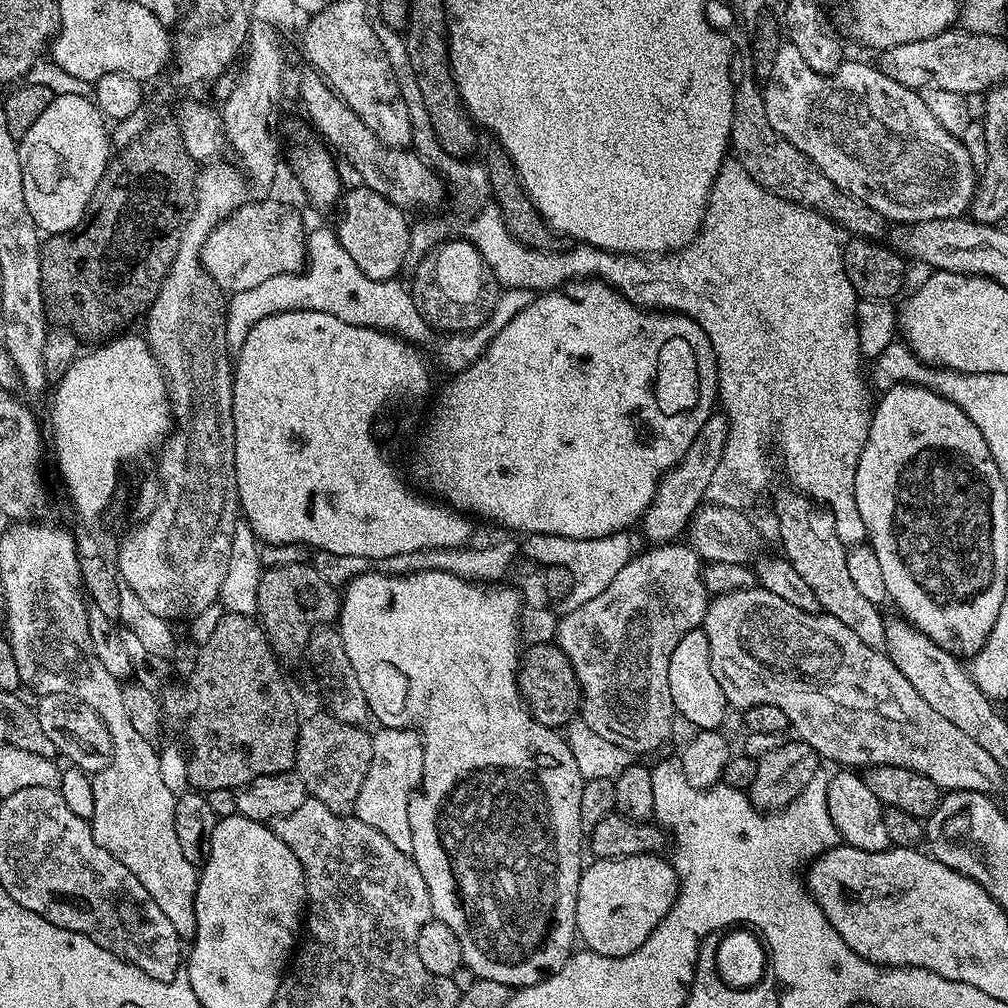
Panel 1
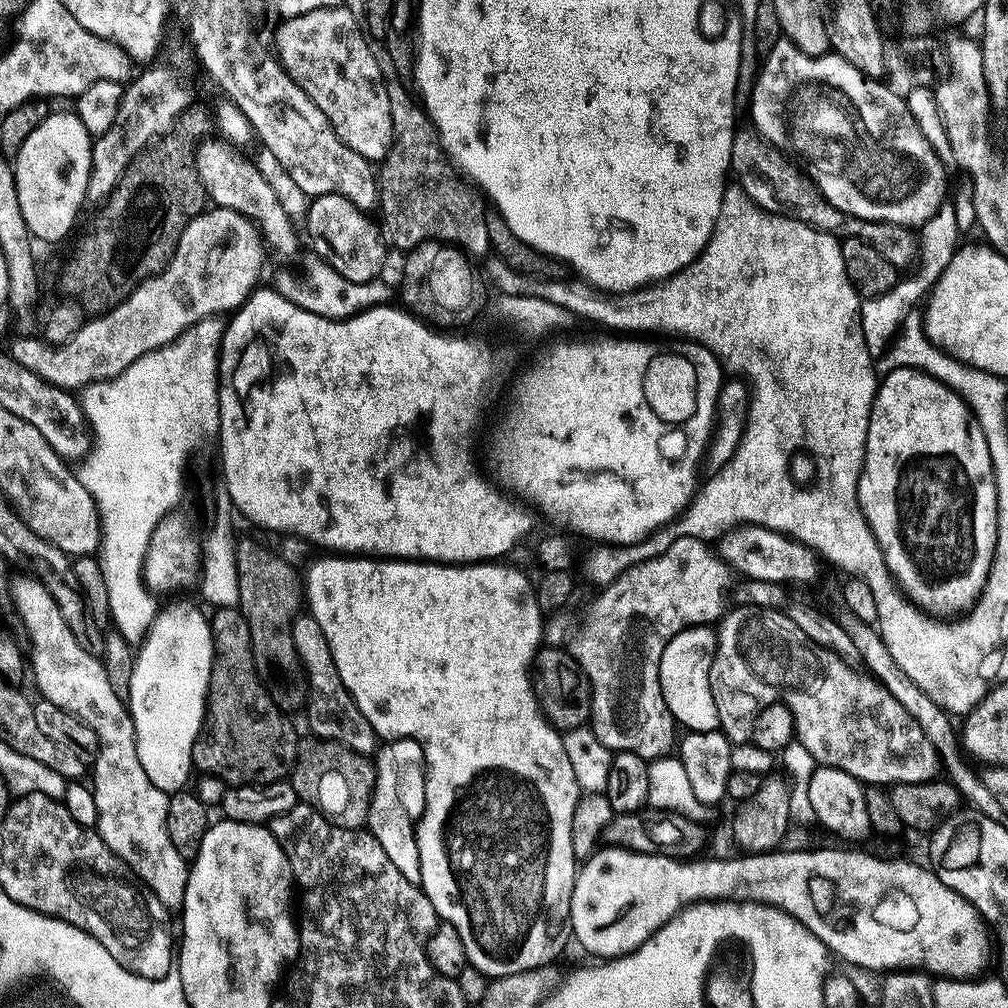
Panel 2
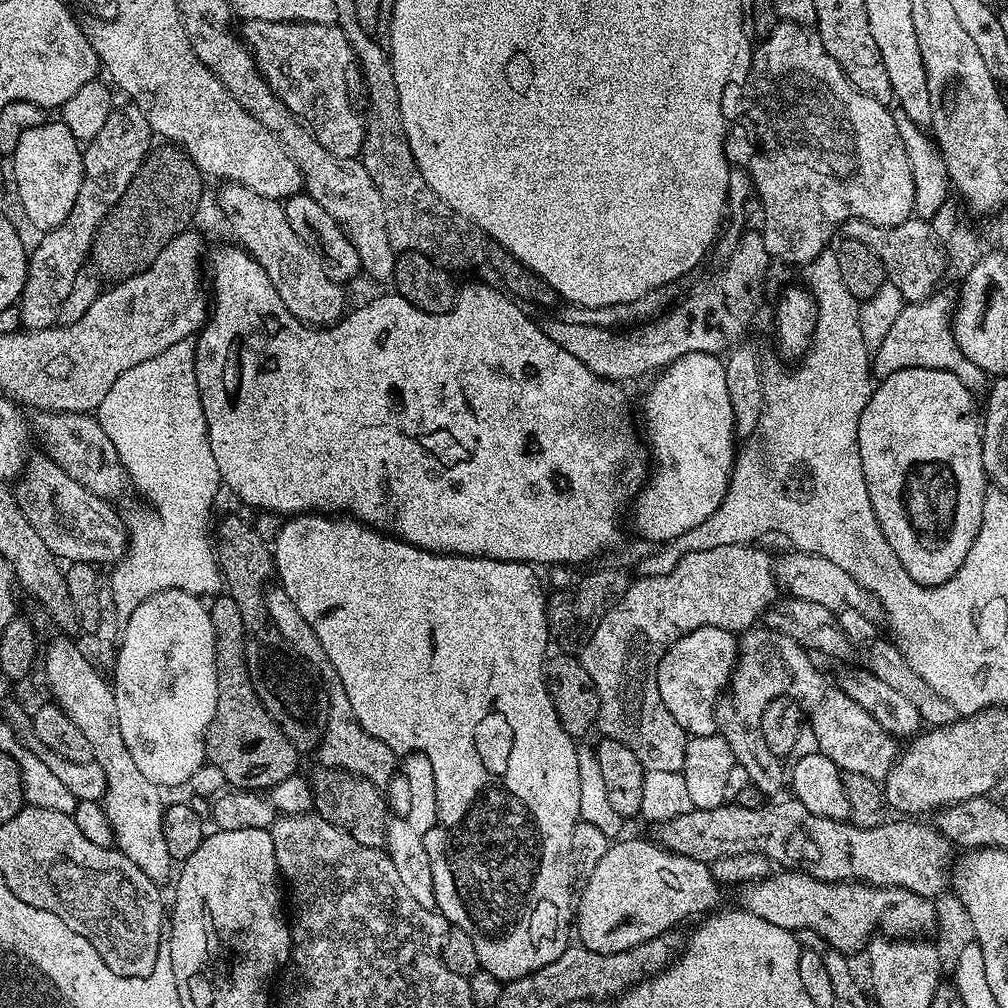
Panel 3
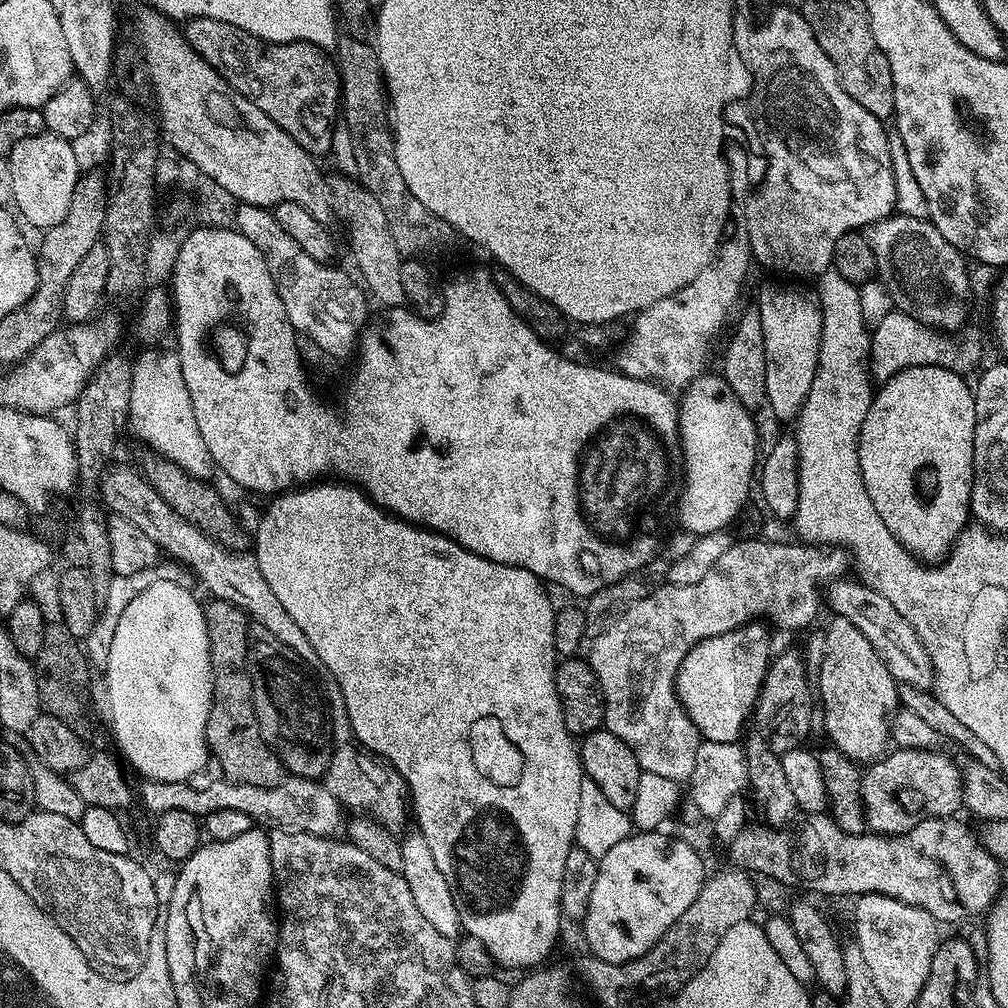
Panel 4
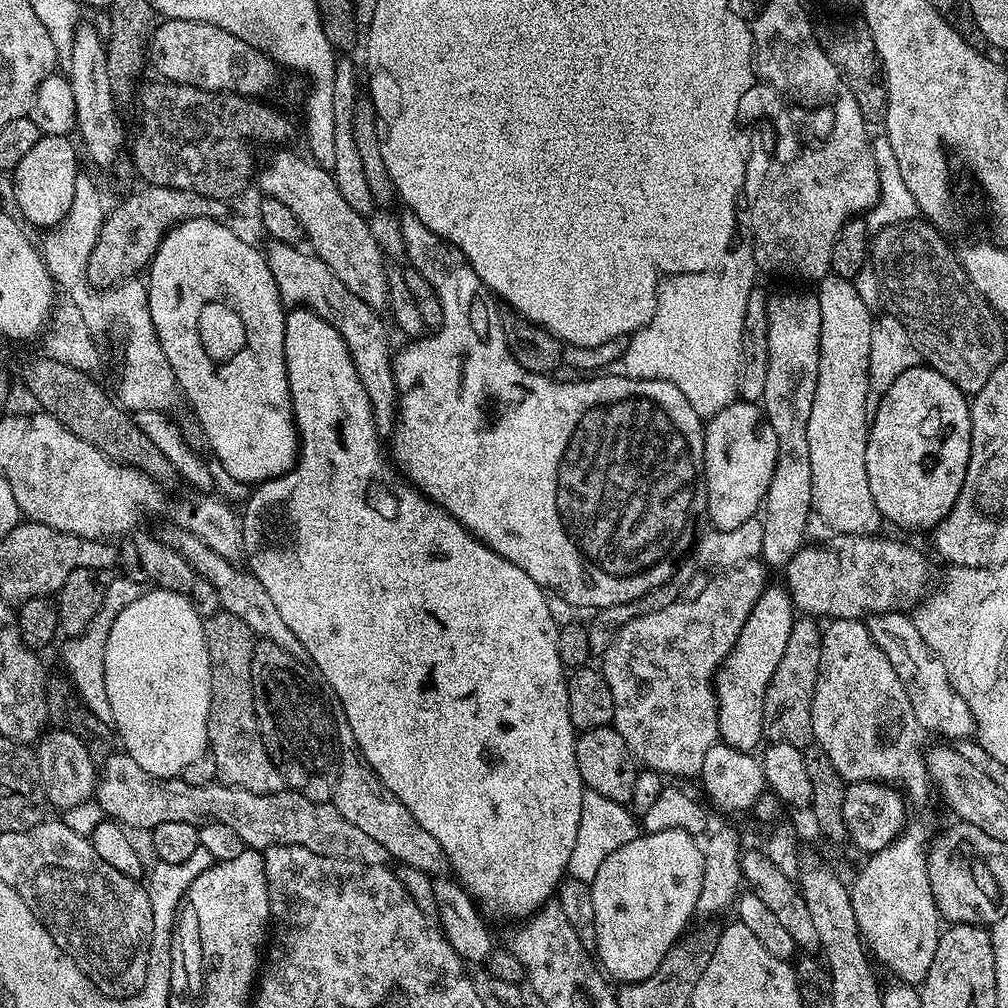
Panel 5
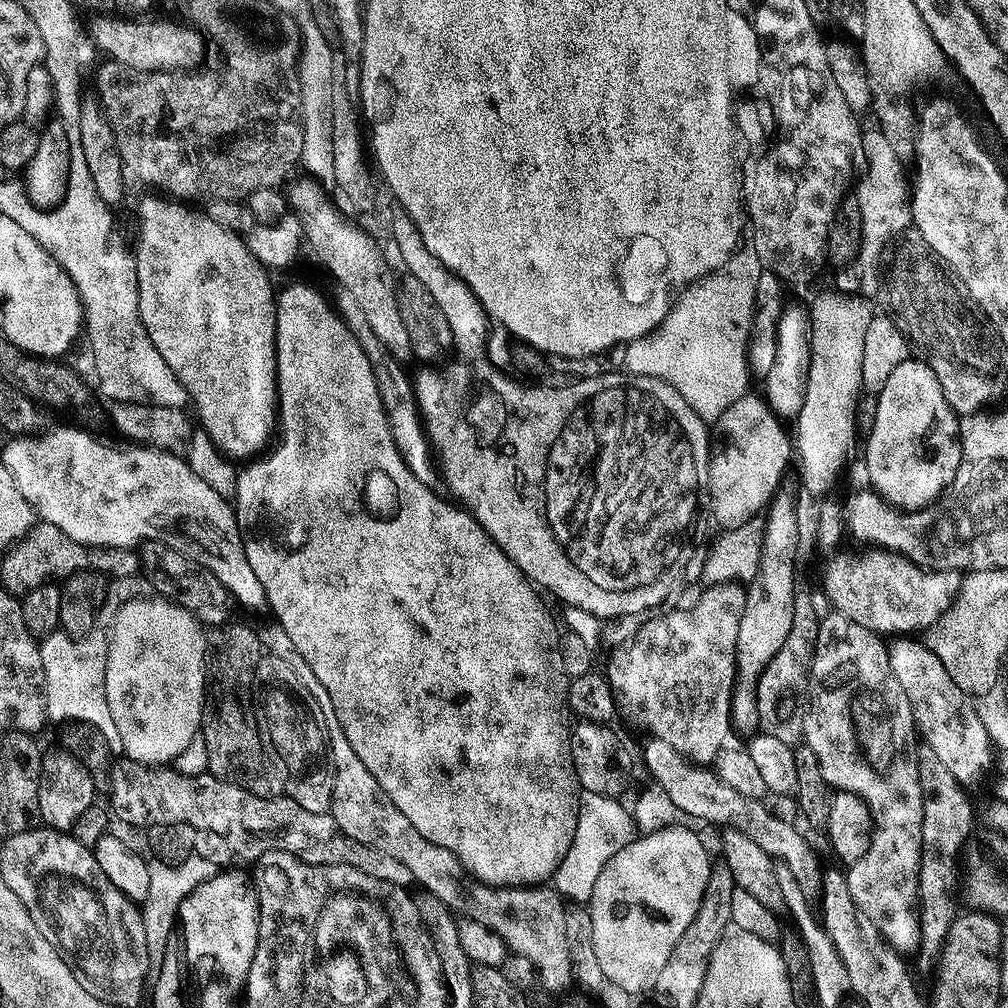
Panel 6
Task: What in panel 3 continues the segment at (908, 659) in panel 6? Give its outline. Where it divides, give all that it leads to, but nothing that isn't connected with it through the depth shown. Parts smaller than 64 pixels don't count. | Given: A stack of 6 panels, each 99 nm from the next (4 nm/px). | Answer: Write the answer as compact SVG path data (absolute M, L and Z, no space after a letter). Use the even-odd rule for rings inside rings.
M788 550L785 556L777 555L775 557L774 571L777 585L789 597L818 602L819 605L826 606L827 610L835 614L848 609L860 612L871 622L881 619L882 609L875 596L866 591L861 584L854 582L854 578L850 578L850 574L846 574L846 570L842 570L842 566L834 566L834 562L830 562L830 558L809 552Z

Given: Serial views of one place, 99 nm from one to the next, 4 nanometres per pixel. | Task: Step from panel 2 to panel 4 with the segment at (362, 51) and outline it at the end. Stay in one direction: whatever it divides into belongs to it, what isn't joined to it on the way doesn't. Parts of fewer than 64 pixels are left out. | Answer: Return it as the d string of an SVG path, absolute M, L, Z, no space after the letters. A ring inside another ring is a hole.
M197 16L183 25L182 31L188 39L188 44L204 61L215 68L228 85L236 92L240 92L262 114L266 114L302 150L315 158L327 157L332 150L332 132L338 125L338 117L341 115L340 107L340 73L336 70L335 59L325 49L307 44L306 42L290 42L289 44L270 44L260 40L254 34L246 30L238 30L238 26L230 26L230 22L218 22L214 18Z

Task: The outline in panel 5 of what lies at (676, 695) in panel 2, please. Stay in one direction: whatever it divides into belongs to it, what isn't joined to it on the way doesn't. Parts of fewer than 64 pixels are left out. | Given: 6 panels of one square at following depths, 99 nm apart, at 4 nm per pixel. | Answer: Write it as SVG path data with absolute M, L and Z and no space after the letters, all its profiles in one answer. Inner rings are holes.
M765 587L764 593L754 602L750 618L742 626L742 634L734 642L723 664L716 669L714 687L718 706L720 740L743 752L752 752L761 747L764 735L764 699L766 686L774 678L774 669L786 651L794 619L792 595L787 587Z

